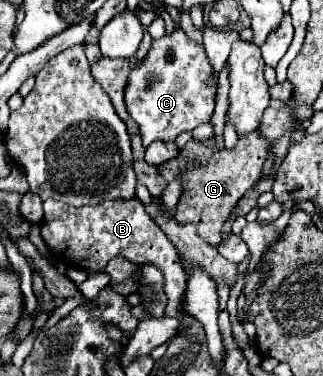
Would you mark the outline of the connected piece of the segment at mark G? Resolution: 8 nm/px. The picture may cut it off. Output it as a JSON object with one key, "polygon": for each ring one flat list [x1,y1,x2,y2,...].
{"polygon":[[254,130,252,134,246,134,236,142,232,150,218,150,214,138,208,142,190,140,176,158,164,162,158,166,158,172,162,176,180,176,178,170,184,168,184,162,192,162,188,170,184,170,184,194,180,198,180,204,176,204,174,218,178,222,192,222,198,228,198,234,212,246,218,246,222,242,222,226,230,218,234,206,238,200,260,180,264,158,268,158,268,142,260,138,260,130]]}

